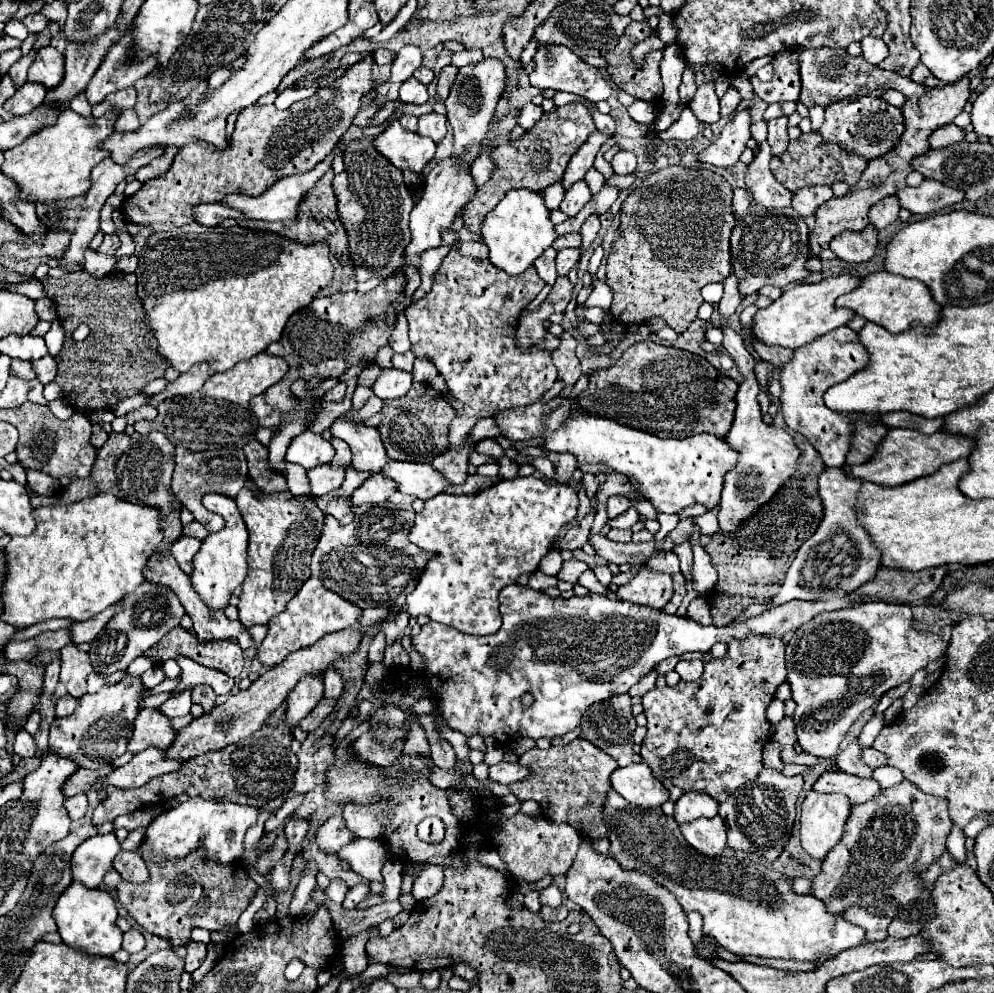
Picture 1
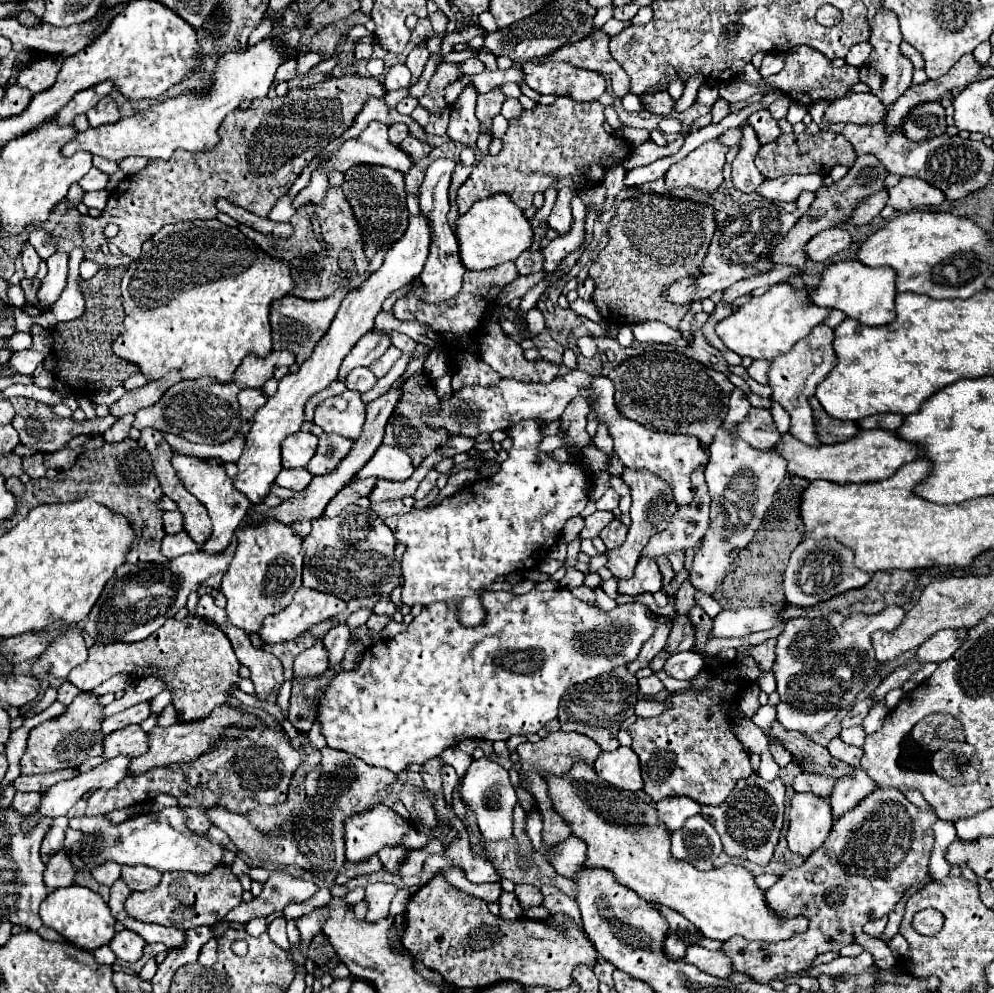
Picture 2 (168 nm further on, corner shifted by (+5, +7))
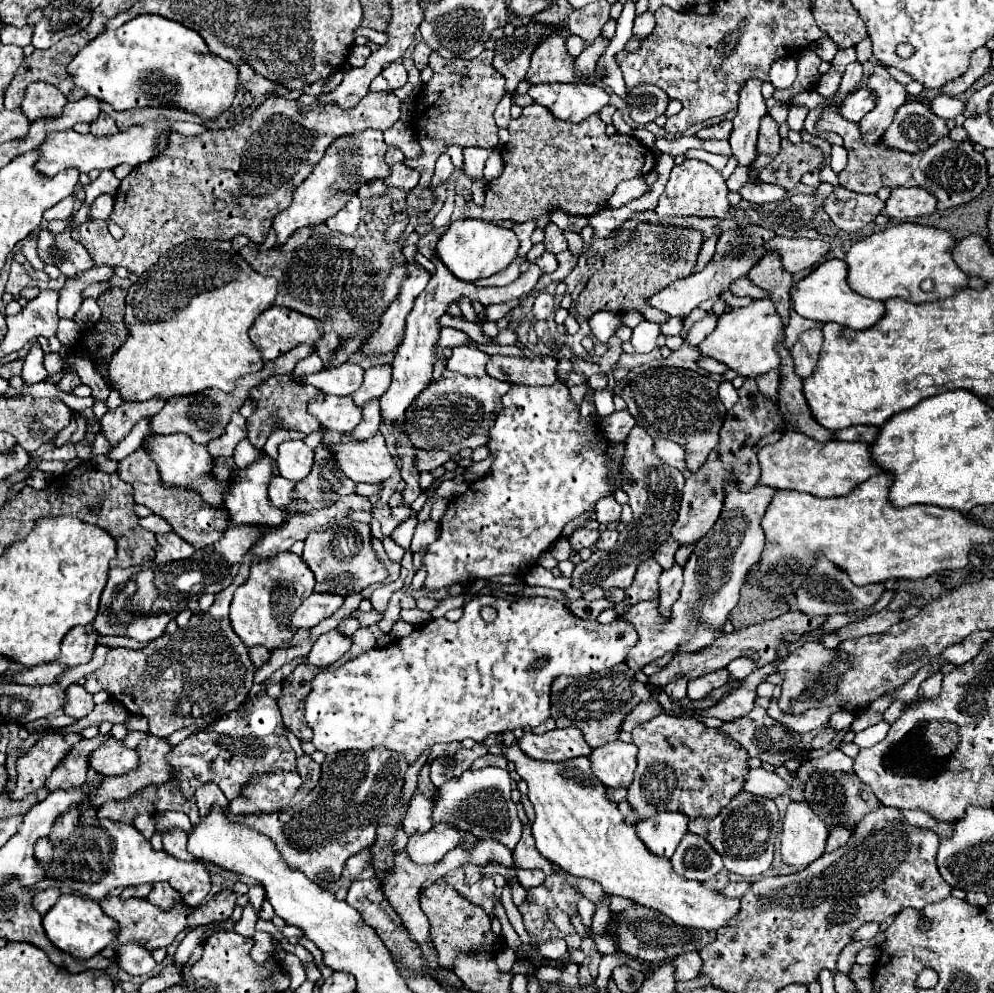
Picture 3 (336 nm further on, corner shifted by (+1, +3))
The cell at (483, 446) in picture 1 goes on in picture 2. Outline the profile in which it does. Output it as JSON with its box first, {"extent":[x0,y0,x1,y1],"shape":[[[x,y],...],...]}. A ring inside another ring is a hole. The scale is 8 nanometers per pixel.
{"extent":[439,437,475,457],"shape":[[[449,437],[445,441],[445,445],[439,445],[441,453],[445,453],[445,457],[453,457],[457,453],[467,453],[475,447],[475,439],[471,437]]]}

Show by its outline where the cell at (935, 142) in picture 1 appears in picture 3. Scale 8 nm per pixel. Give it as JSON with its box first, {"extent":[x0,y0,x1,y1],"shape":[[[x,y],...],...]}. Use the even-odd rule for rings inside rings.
{"extent":[883,101,947,153],"shape":[[[907,101],[901,109],[897,109],[883,141],[893,149],[919,153],[929,149],[935,141],[947,137],[947,133],[947,121],[937,117],[931,107],[919,101]]]}

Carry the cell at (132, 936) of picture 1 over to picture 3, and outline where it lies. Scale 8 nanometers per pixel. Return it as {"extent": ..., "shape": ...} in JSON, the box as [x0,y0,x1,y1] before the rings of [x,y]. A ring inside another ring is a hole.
{"extent":[117,943,155,975],"shape":[[[127,943],[127,945],[119,945],[117,947],[117,963],[123,971],[127,971],[129,975],[145,975],[151,973],[155,969],[155,959],[151,957],[151,953],[137,945],[137,943]]]}

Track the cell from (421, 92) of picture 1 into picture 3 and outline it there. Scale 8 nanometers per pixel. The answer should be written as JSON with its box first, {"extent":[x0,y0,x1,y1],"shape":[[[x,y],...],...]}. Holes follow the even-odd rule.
{"extent":[381,61,407,91],"shape":[[[397,61],[397,63],[393,63],[393,65],[387,65],[381,75],[387,79],[387,83],[389,83],[389,87],[391,87],[393,91],[395,91],[395,89],[401,89],[401,87],[407,83],[407,69],[403,67],[401,61]]]}

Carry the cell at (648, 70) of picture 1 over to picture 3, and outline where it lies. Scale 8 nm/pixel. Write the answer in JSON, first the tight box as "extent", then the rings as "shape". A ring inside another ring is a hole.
{"extent":[525,33,605,83],"shape":[[[553,33],[553,37],[547,37],[535,49],[525,81],[529,83],[553,83],[553,81],[575,83],[581,79],[583,83],[595,83],[603,77],[605,77],[605,71],[597,71],[597,69],[585,77],[579,77],[575,71],[575,57],[569,55],[565,47],[565,39]]]}

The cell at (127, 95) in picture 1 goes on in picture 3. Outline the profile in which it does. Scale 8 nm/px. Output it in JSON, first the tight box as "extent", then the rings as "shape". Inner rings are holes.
{"extent":[91,113,119,135],"shape":[[[101,113],[99,119],[91,123],[91,133],[93,133],[93,135],[113,135],[113,133],[117,133],[117,131],[119,131],[119,129],[117,129],[115,121],[113,121],[107,113]]]}

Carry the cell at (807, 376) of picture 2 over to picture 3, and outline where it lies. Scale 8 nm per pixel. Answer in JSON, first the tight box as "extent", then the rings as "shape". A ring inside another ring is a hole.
{"extent":[791,329,823,379],"shape":[[[809,329],[799,335],[799,341],[791,349],[791,357],[795,363],[795,373],[801,379],[807,379],[813,375],[817,367],[817,359],[821,355],[821,345],[823,345],[823,333],[821,329]]]}

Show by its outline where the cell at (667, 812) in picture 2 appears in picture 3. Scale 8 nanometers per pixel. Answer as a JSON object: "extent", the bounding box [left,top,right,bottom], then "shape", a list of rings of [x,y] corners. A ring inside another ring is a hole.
{"extent":[637,811,689,857],"shape":[[[661,811],[651,819],[639,821],[637,831],[641,833],[641,841],[649,845],[651,853],[671,857],[687,831],[689,817],[679,811]]]}

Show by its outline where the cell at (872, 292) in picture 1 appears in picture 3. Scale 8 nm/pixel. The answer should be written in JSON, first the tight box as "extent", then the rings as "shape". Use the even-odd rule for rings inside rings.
{"extent":[791,259,885,331],"shape":[[[827,259],[823,261],[815,271],[811,271],[805,279],[801,279],[791,293],[791,301],[793,301],[793,309],[807,317],[807,319],[817,319],[823,323],[835,321],[841,323],[845,327],[863,331],[873,327],[875,323],[879,323],[881,317],[885,317],[885,303],[877,301],[877,299],[869,299],[863,297],[859,293],[855,293],[849,287],[847,281],[847,263],[841,259]]]}

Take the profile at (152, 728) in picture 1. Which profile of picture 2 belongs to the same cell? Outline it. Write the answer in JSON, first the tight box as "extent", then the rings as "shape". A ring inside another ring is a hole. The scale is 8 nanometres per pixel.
{"extent":[103,725,147,759],"shape":[[[127,725],[115,733],[109,733],[103,741],[103,757],[113,759],[117,755],[139,757],[147,751],[147,733],[139,725]]]}

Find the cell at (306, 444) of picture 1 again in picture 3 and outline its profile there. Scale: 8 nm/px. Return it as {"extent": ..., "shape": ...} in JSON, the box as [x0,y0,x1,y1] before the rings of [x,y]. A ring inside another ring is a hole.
{"extent":[277,441,313,481],"shape":[[[285,441],[279,445],[277,467],[279,475],[291,481],[301,481],[309,475],[313,465],[313,449],[305,445],[305,441]]]}

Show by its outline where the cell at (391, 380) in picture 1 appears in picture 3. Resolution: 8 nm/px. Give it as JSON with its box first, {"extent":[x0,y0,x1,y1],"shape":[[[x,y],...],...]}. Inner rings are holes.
{"extent":[301,363,365,397],"shape":[[[345,363],[341,365],[341,369],[323,369],[319,373],[307,375],[305,379],[301,379],[301,383],[309,383],[327,395],[345,397],[345,395],[353,395],[361,387],[363,373],[365,371],[359,365]]]}

